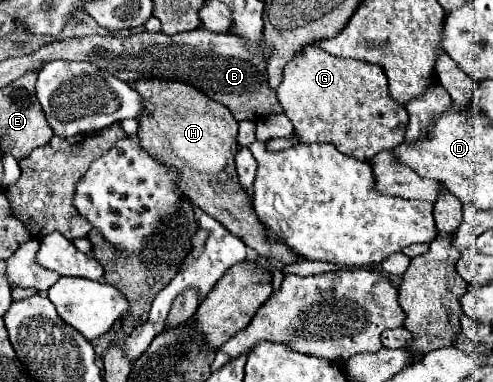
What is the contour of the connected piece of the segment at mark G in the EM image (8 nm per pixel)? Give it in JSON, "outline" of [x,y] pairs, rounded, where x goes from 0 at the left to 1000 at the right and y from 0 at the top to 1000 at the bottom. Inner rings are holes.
{"outline":[[[623,118],[574,175],[562,264],[598,332],[606,374],[671,374],[696,406],[753,421],[769,395],[817,374],[830,301],[789,254],[785,202],[769,170],[684,154],[647,123]]]}

